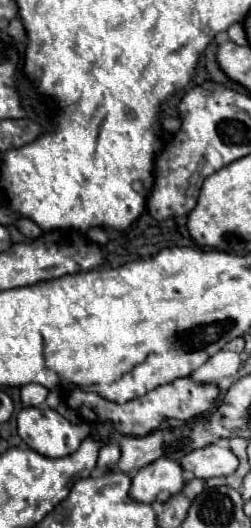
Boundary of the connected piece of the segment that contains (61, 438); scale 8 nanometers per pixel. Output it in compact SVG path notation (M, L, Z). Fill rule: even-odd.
M47 405L21 409L17 415L17 433L33 451L47 457L71 455L83 435L93 435L89 425L73 425Z

